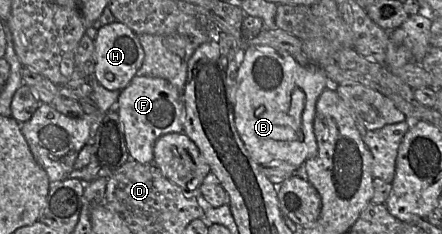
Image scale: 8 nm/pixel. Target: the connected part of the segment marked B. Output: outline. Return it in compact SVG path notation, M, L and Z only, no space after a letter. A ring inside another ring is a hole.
M250 46L244 51L230 103L237 132L259 165L280 161L299 167L317 155L313 129L316 102L331 84L319 68L301 66L286 51L270 46Z

